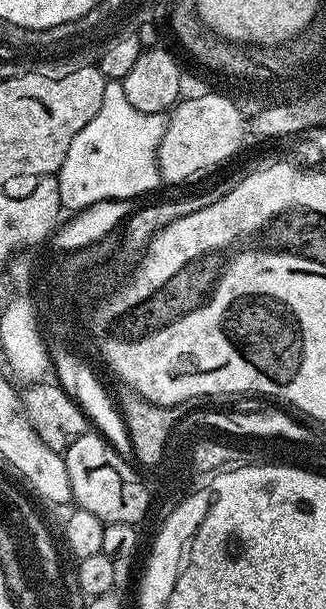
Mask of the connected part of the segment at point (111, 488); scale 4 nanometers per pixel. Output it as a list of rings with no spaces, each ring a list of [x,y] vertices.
[[[94,430],[86,432],[66,448],[64,455],[68,482],[72,486],[72,500],[77,507],[88,510],[88,514],[96,514],[96,518],[100,518],[105,525],[116,522],[141,525],[146,511],[149,513],[152,508],[151,489],[146,489],[145,482],[138,477],[139,469],[118,454],[105,437]]]

